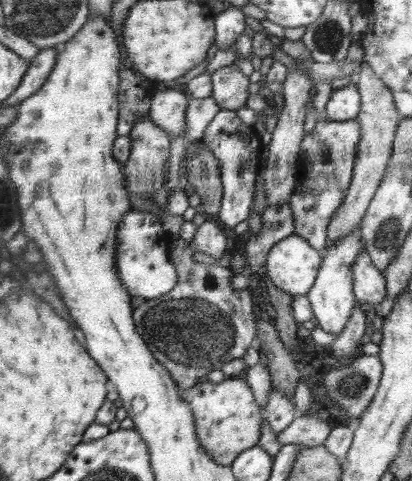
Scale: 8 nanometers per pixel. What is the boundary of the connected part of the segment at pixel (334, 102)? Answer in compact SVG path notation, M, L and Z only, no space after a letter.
M349 83L345 87L335 89L325 106L328 120L343 122L356 119L361 110L361 93L358 85Z

